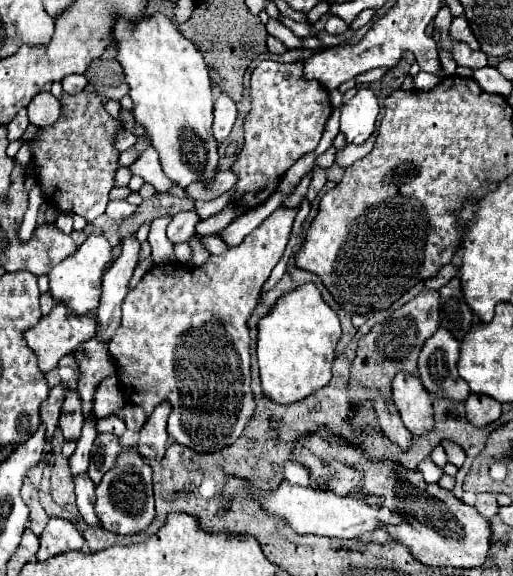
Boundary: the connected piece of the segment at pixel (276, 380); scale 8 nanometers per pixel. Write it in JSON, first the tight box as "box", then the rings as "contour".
{"box":[257,284,339,404],"contour":[[[303,284],[285,294],[271,314],[259,322],[257,360],[265,394],[277,404],[293,404],[329,384],[339,336],[339,318],[325,304],[315,284]]]}

